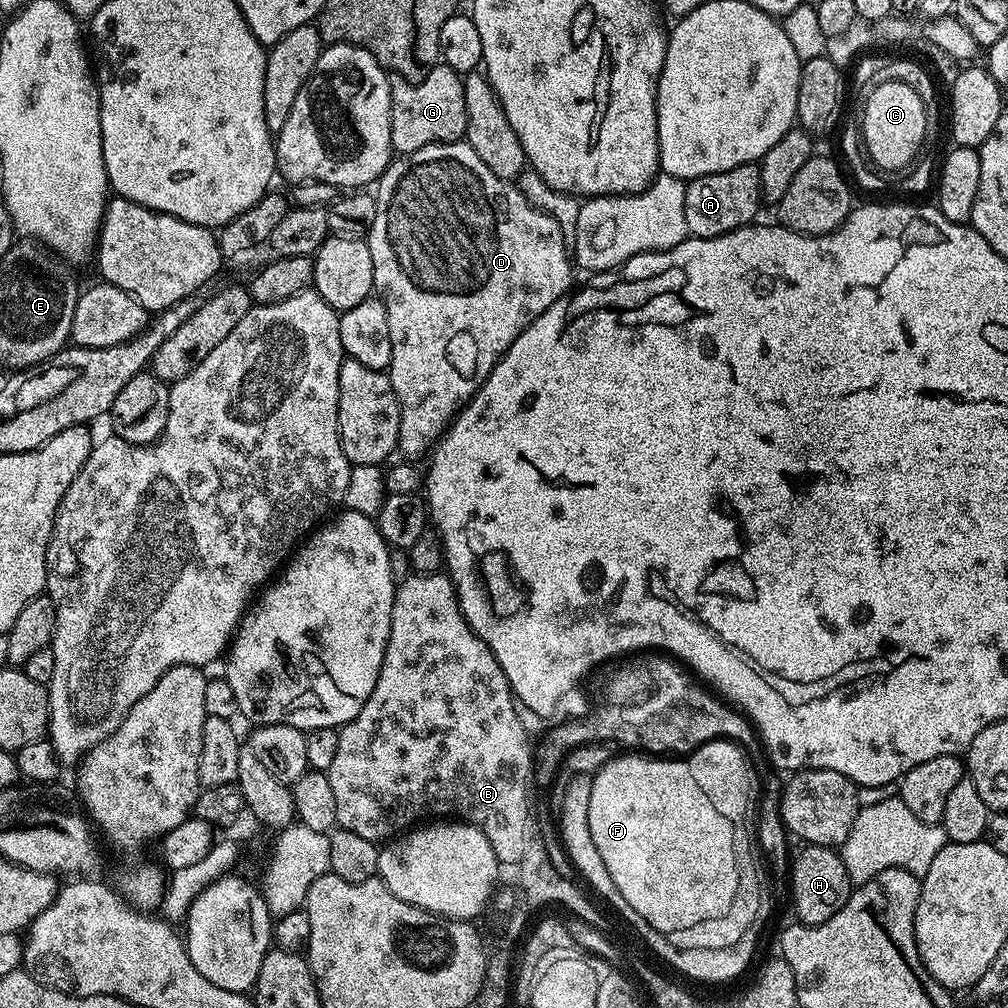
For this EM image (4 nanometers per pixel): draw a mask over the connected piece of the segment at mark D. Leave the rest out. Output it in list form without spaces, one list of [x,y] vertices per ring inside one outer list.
[[[466,142],[451,144],[431,144],[417,152],[410,152],[393,159],[384,175],[380,177],[374,188],[376,198],[376,213],[374,226],[367,234],[370,246],[370,258],[374,262],[375,295],[386,306],[386,322],[390,322],[390,342],[392,343],[392,357],[387,366],[387,374],[394,386],[394,394],[400,403],[400,442],[399,451],[405,452],[405,457],[416,458],[429,451],[435,441],[448,431],[448,425],[456,418],[456,413],[471,400],[476,389],[482,387],[494,366],[504,357],[504,351],[554,302],[567,296],[572,284],[573,261],[570,259],[570,244],[564,231],[558,226],[550,214],[538,210],[520,193],[519,187],[513,181],[498,178],[478,154]]]

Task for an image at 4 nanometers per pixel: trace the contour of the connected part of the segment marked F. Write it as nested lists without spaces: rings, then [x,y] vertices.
[[[617,754],[596,772],[590,790],[590,832],[610,878],[614,878],[614,886],[622,890],[622,898],[638,914],[648,916],[656,928],[684,928],[684,924],[696,924],[696,920],[717,916],[728,908],[728,900],[736,892],[732,853],[738,848],[738,837],[731,822],[714,810],[713,803],[694,782],[683,759],[643,755]]]

